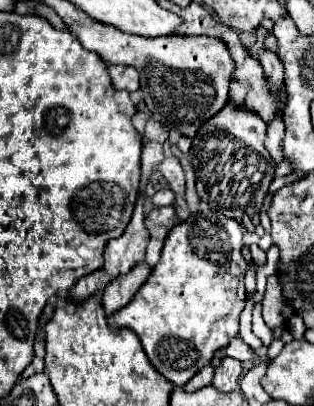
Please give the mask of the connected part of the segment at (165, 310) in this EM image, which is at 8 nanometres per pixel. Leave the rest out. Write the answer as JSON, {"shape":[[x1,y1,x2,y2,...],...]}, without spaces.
{"shape":[[191,215,187,221,177,223,169,231,161,251,161,259,153,267,149,279,141,285,141,289,125,307,107,317,109,327,133,329,141,339,141,345,151,365,173,385,183,387,197,371,209,365,215,351,225,349,239,331,239,315,245,307,243,275,247,269,247,261,245,259,241,261,241,247,243,247,241,225,229,217]]}

